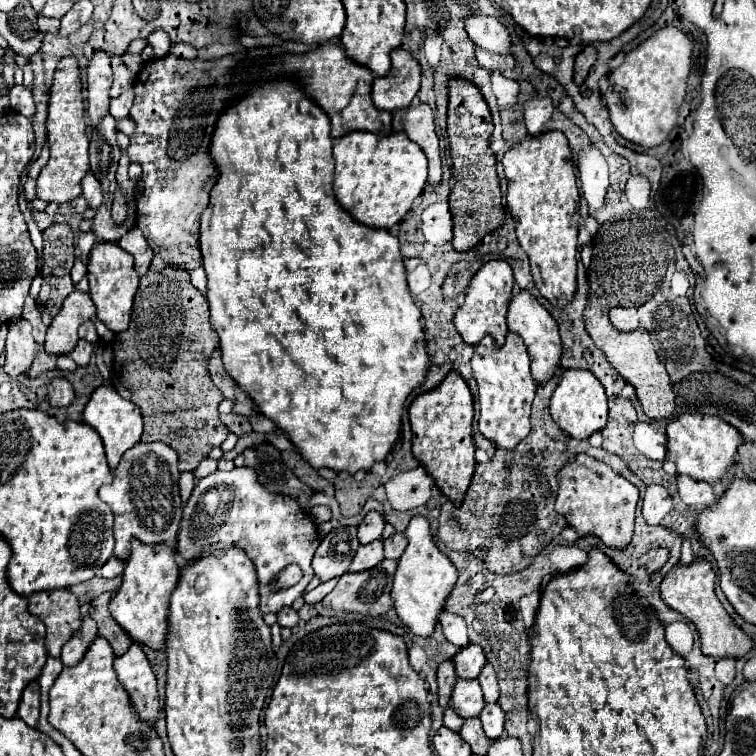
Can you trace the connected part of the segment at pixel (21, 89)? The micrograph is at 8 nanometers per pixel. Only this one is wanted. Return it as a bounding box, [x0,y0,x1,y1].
[9,84,35,118]

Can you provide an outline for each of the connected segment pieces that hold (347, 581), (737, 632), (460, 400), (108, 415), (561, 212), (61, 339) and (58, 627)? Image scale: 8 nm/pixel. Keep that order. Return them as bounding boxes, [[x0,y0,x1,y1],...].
[[321,560,397,616],[661,558,751,660],[409,370,475,504],[83,384,143,470],[503,132,579,308],[45,288,95,356],[29,590,81,658]]

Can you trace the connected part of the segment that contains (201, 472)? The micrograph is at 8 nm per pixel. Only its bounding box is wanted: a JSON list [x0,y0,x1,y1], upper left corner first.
[193,458,217,480]

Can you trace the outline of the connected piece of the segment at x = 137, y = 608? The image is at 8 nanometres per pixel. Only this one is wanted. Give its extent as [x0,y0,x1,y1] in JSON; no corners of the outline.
[111,540,179,650]

